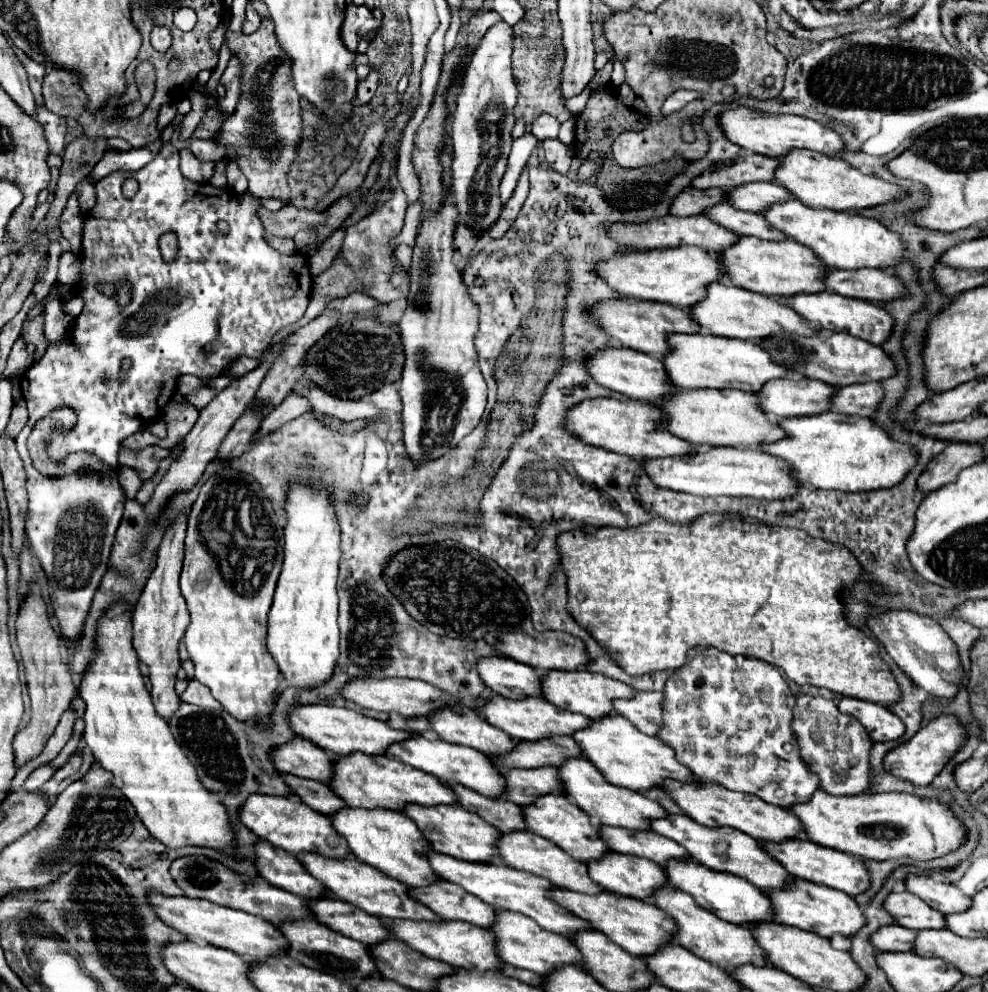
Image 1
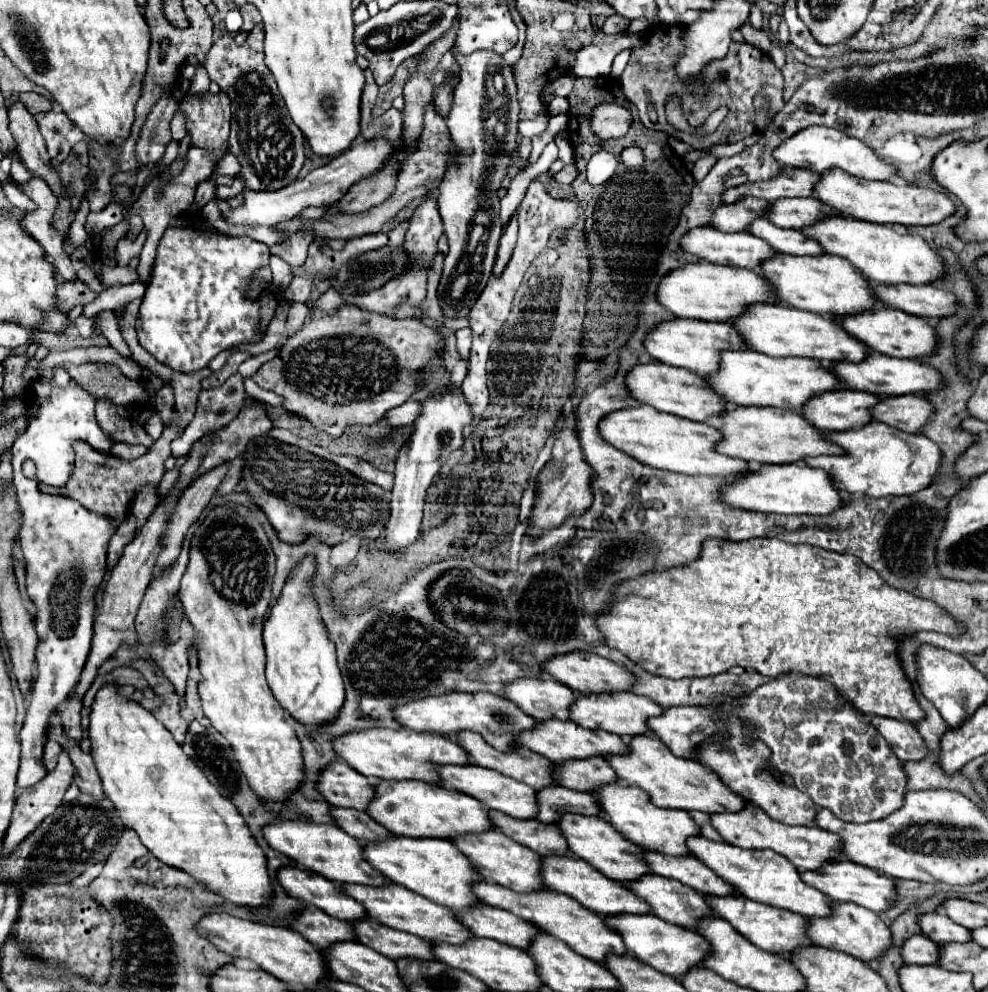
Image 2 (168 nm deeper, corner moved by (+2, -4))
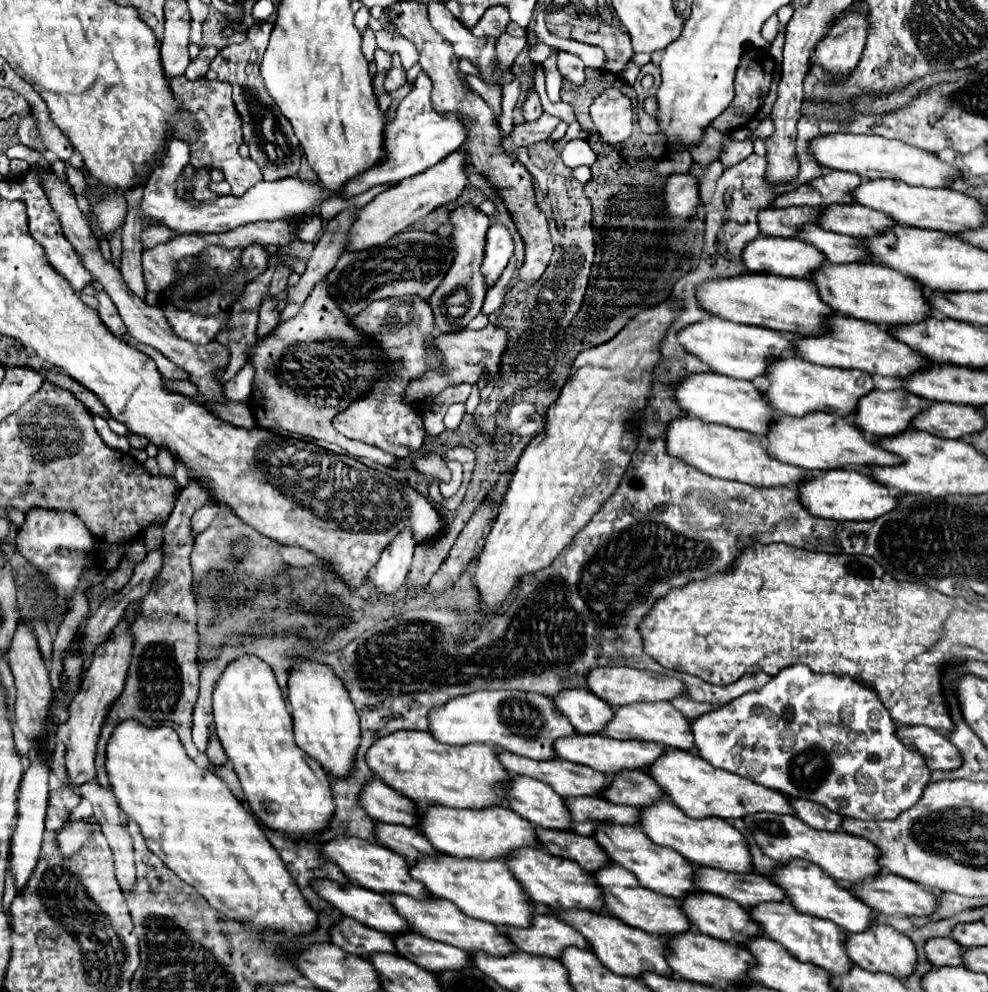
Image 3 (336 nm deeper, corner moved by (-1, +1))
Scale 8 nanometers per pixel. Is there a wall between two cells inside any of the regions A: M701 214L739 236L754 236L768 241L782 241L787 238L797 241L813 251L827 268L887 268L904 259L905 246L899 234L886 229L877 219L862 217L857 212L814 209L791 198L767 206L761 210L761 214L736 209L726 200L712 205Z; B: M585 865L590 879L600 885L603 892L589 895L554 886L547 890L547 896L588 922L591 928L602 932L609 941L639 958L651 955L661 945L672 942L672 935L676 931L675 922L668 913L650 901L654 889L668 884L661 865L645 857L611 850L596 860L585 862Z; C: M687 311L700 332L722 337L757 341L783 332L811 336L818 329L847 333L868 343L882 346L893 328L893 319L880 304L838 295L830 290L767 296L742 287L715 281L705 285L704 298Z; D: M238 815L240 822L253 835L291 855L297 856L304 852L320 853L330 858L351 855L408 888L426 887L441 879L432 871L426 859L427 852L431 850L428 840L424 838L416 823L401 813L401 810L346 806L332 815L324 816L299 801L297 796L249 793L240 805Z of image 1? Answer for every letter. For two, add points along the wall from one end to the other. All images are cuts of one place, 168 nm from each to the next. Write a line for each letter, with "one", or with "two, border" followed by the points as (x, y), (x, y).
A: two, border (760, 215), (774, 227), (787, 237)
B: two, border (603, 890), (626, 895), (649, 901)
C: two, border (772, 298), (788, 304), (817, 329)
D: two, border (327, 816), (331, 826), (347, 844), (350, 854)

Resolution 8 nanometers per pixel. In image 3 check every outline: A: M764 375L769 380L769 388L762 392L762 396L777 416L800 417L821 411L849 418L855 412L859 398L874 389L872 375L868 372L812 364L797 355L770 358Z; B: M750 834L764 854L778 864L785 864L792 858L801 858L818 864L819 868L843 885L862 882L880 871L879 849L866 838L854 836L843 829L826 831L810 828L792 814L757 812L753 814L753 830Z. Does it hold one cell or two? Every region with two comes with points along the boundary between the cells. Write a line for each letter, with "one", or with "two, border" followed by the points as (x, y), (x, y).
A: one
B: one

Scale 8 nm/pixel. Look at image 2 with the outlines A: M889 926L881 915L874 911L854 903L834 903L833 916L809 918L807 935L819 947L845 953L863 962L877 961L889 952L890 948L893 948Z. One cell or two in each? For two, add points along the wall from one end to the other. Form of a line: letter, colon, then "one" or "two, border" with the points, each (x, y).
A: one

